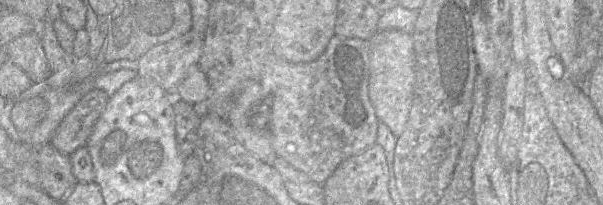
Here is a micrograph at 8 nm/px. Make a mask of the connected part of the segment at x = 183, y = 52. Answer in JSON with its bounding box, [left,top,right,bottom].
[137,29,204,95]

